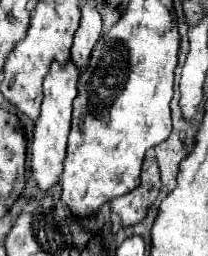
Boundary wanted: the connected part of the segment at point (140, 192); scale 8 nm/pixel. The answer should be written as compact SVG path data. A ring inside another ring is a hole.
M148 157L144 159L144 165L142 165L140 185L134 191L110 201L112 211L120 215L122 225L136 225L146 217L148 207L158 197L158 187L160 187L158 163L154 157Z

